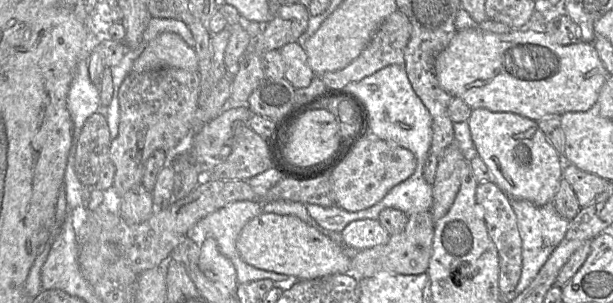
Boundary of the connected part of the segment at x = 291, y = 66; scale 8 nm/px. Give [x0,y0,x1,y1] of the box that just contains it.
[279,42,315,88]

